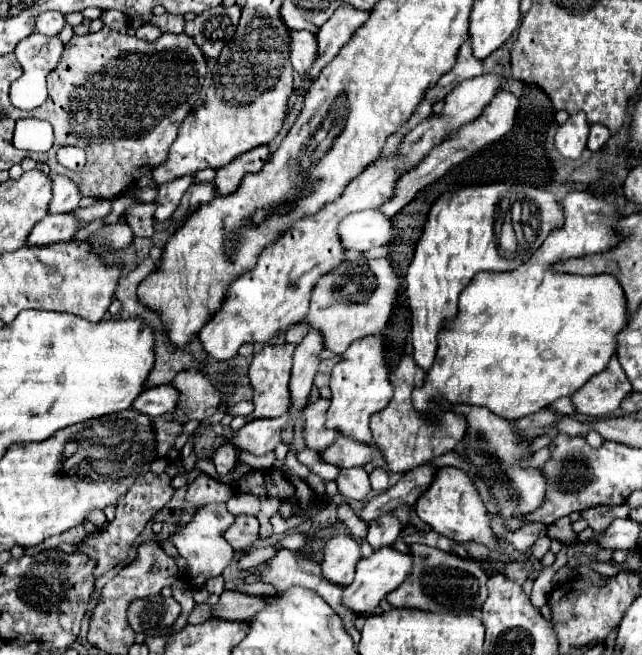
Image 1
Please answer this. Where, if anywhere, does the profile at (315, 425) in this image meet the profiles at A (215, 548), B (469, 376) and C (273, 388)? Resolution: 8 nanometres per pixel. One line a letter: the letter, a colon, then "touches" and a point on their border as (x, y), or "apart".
A: apart
B: apart
C: apart

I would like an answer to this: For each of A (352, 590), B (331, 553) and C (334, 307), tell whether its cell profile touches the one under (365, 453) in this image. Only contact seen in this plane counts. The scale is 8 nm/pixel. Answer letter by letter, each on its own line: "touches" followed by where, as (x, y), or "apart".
A: apart
B: apart
C: apart

